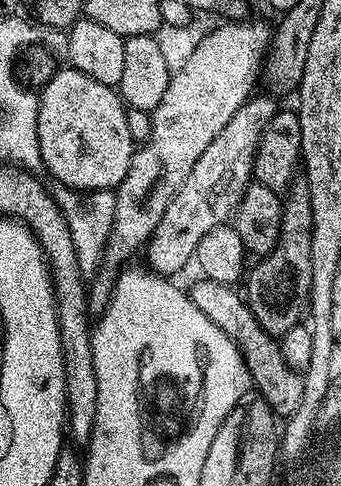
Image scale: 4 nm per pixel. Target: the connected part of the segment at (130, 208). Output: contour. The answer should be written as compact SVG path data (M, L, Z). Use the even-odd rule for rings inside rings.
M229 20L226 26L217 26L210 34L205 34L193 46L193 51L181 62L181 67L174 69L169 76L167 92L163 92L163 100L151 112L153 123L149 126L150 142L146 146L138 145L133 151L129 174L115 187L114 224L109 233L109 242L105 246L103 265L95 277L88 283L87 295L89 309L94 315L104 314L108 302L113 295L115 271L124 267L133 253L140 251L150 236L159 228L159 216L167 212L167 204L171 204L171 196L179 192L179 184L187 180L195 160L203 156L207 144L223 132L227 120L235 116L235 112L254 93L253 85L263 70L265 55L271 45L271 26L265 22L249 22L250 20Z

